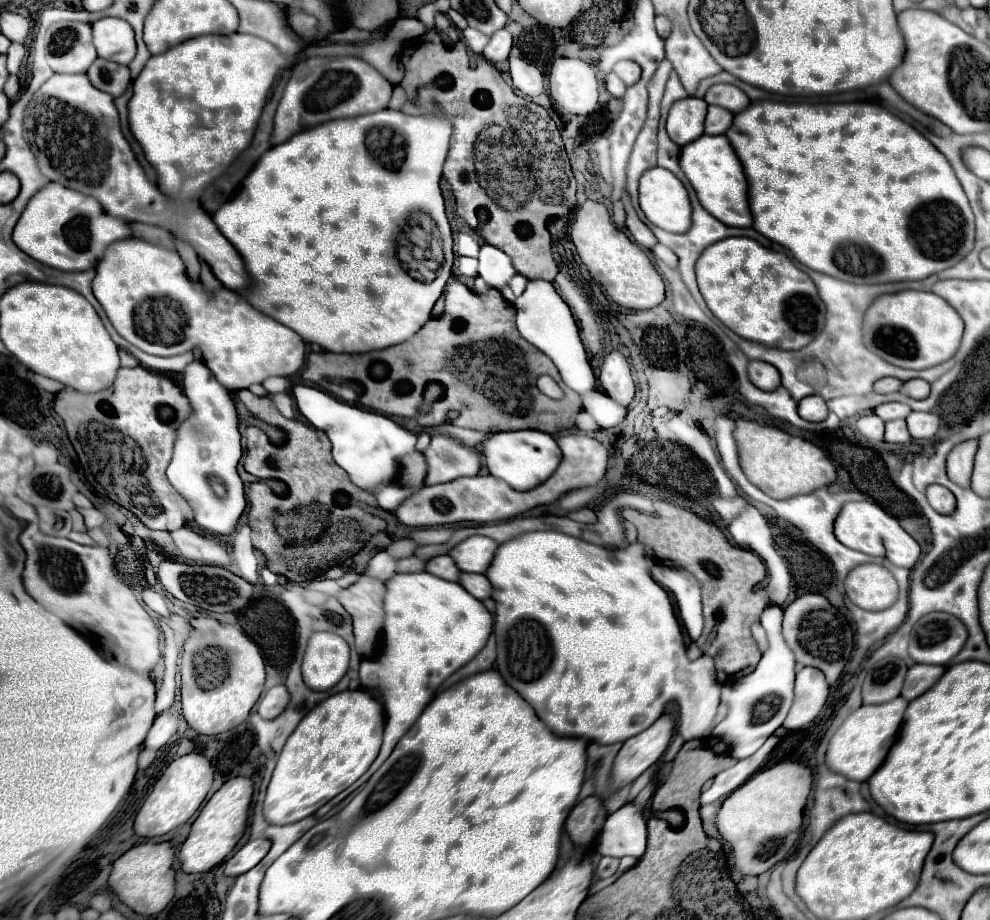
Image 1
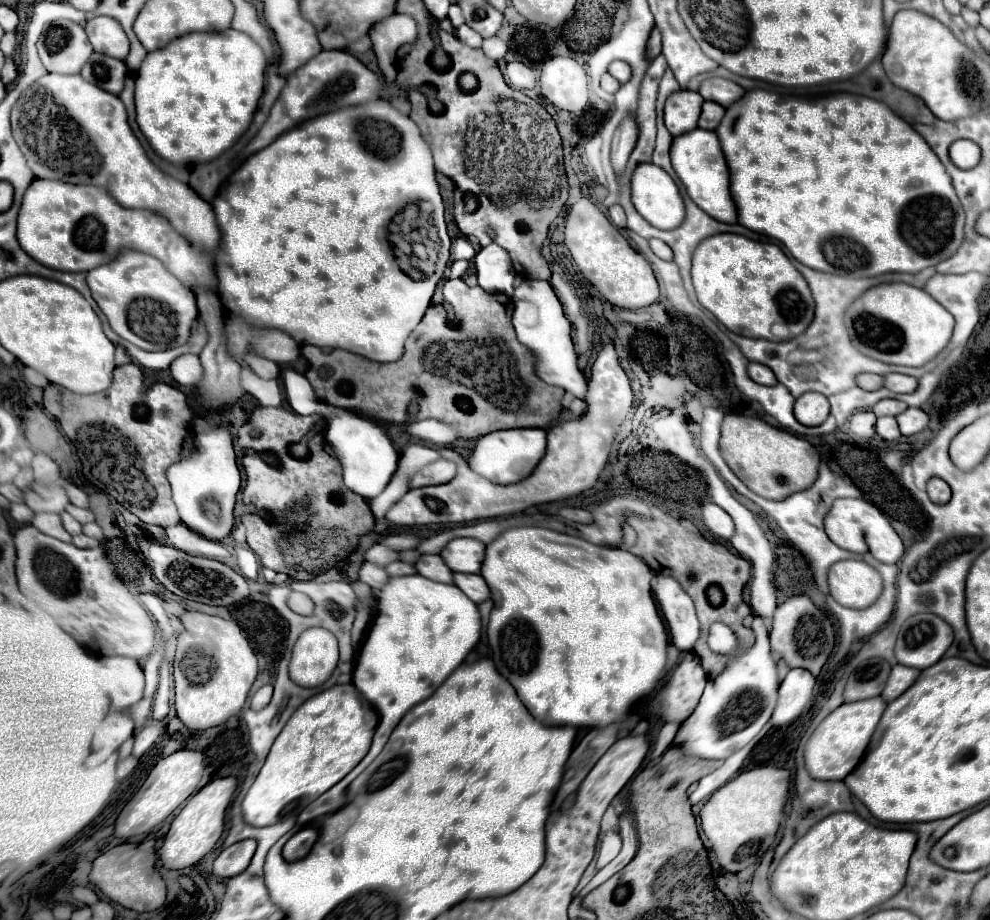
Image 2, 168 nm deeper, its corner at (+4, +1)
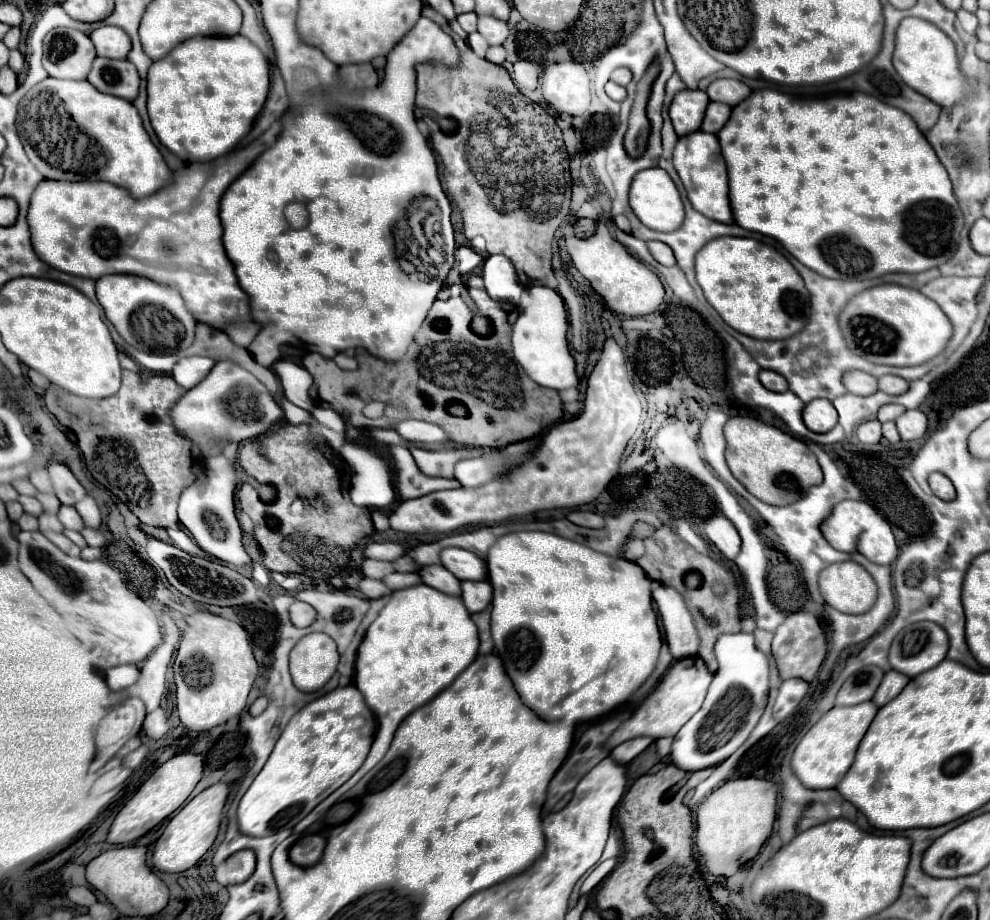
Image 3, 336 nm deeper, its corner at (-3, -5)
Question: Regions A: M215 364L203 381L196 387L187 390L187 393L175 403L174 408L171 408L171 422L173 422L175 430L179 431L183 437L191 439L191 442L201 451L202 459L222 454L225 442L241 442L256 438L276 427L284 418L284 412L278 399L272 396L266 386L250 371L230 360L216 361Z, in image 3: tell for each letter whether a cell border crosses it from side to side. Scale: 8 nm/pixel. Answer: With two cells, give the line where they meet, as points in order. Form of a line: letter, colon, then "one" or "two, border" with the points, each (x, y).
A: one

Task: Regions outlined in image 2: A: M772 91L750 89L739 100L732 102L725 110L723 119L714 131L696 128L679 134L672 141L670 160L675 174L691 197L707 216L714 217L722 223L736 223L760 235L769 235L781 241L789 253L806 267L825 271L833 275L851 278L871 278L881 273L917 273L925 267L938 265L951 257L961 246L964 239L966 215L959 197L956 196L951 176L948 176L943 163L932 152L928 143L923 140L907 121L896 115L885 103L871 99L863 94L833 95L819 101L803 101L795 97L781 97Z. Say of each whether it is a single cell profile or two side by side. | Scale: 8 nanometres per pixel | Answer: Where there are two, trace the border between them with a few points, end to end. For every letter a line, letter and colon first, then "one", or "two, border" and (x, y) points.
A: two, border (714, 130), (729, 173), (729, 194), (734, 202), (737, 221)

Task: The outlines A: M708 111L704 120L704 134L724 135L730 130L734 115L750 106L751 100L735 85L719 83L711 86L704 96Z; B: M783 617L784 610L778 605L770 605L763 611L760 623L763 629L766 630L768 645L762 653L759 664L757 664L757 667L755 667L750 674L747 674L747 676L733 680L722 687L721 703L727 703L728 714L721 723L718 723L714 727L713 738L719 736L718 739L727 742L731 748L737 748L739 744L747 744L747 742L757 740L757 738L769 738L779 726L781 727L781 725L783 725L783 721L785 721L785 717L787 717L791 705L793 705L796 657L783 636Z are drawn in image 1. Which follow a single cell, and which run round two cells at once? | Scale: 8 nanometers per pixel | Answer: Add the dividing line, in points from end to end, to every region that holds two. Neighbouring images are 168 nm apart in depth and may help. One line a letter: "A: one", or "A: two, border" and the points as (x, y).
A: two, border (708, 105), (719, 105), (734, 114)
B: one

